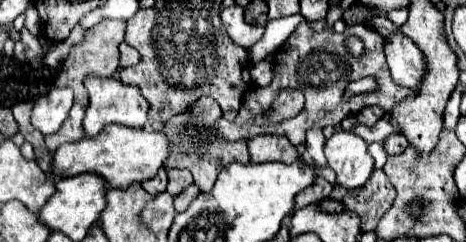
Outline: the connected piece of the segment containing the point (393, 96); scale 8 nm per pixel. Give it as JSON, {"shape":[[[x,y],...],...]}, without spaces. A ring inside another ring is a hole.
{"shape":[[[300,22],[298,28],[290,34],[290,38],[286,40],[286,44],[276,52],[276,70],[274,70],[274,82],[278,82],[280,90],[284,88],[296,88],[304,94],[306,102],[304,108],[288,120],[282,120],[278,124],[264,124],[264,126],[256,126],[256,124],[248,124],[248,122],[228,122],[228,120],[220,120],[218,122],[218,130],[226,140],[240,140],[240,138],[252,138],[256,134],[286,134],[288,140],[298,146],[304,144],[304,136],[310,128],[318,126],[338,126],[346,116],[350,116],[352,112],[358,112],[360,108],[366,106],[380,106],[386,114],[392,112],[392,108],[396,104],[400,104],[404,98],[412,98],[416,96],[414,90],[408,88],[400,88],[392,82],[390,78],[390,70],[386,64],[386,56],[384,56],[384,36],[380,36],[374,28],[366,28],[364,24],[354,24],[348,26],[346,32],[338,34],[332,28],[324,28],[322,32],[314,32],[310,28],[308,22]],[[348,36],[356,36],[362,40],[364,44],[364,52],[362,56],[352,56],[344,44],[344,38]],[[366,76],[372,76],[378,80],[380,88],[376,92],[364,92],[364,94],[356,94],[352,98],[344,98],[346,86],[352,80],[360,80]]]}

